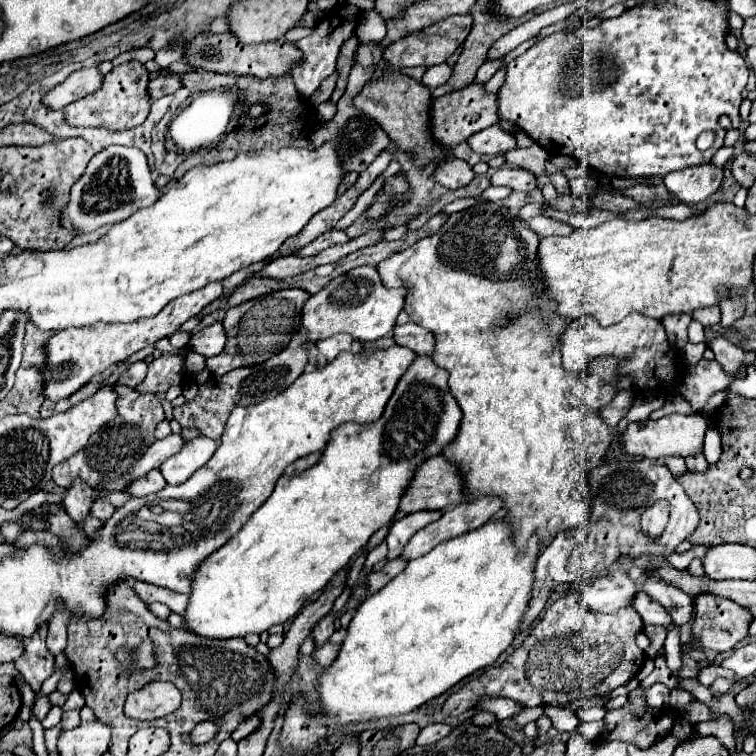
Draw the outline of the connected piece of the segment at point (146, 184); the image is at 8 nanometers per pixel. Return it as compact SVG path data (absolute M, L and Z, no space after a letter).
M109 146L93 156L85 170L85 176L71 188L71 200L61 212L61 224L67 230L77 230L79 234L93 232L101 226L111 226L115 222L127 220L137 210L155 204L159 190L151 178L147 156L137 148Z

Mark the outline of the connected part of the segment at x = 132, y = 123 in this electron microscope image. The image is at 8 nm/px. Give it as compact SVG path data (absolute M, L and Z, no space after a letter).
M125 62L113 68L105 76L103 88L91 96L85 96L83 100L77 100L75 104L69 104L65 108L67 122L71 126L107 126L111 130L129 130L145 122L151 110L151 98L147 92L149 84L149 72L141 62Z

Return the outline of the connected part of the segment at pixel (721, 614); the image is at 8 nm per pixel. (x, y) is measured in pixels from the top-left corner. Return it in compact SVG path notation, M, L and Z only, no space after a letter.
M699 596L695 600L693 636L697 646L727 652L749 634L753 616L731 600L719 596Z

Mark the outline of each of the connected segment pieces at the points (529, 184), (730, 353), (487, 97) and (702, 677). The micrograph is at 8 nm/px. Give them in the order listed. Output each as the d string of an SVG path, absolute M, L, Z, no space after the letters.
M499 168L493 178L493 186L509 186L511 190L521 190L521 192L531 192L537 188L537 178L535 174L523 170L523 168Z
M717 338L711 342L711 350L715 352L715 360L725 368L725 372L731 372L737 376L741 364L751 364L755 360L754 352L743 352L727 338Z
M473 82L471 86L465 86L457 92L435 98L431 118L433 118L433 136L435 136L435 140L441 142L443 146L455 148L457 144L465 142L471 134L475 134L479 130L485 130L493 124L499 124L497 92L485 92L483 84Z
M709 664L709 666L703 666L701 668L701 672L699 672L699 682L703 684L703 686L711 686L713 684L713 680L715 680L715 668L717 668L719 664Z

